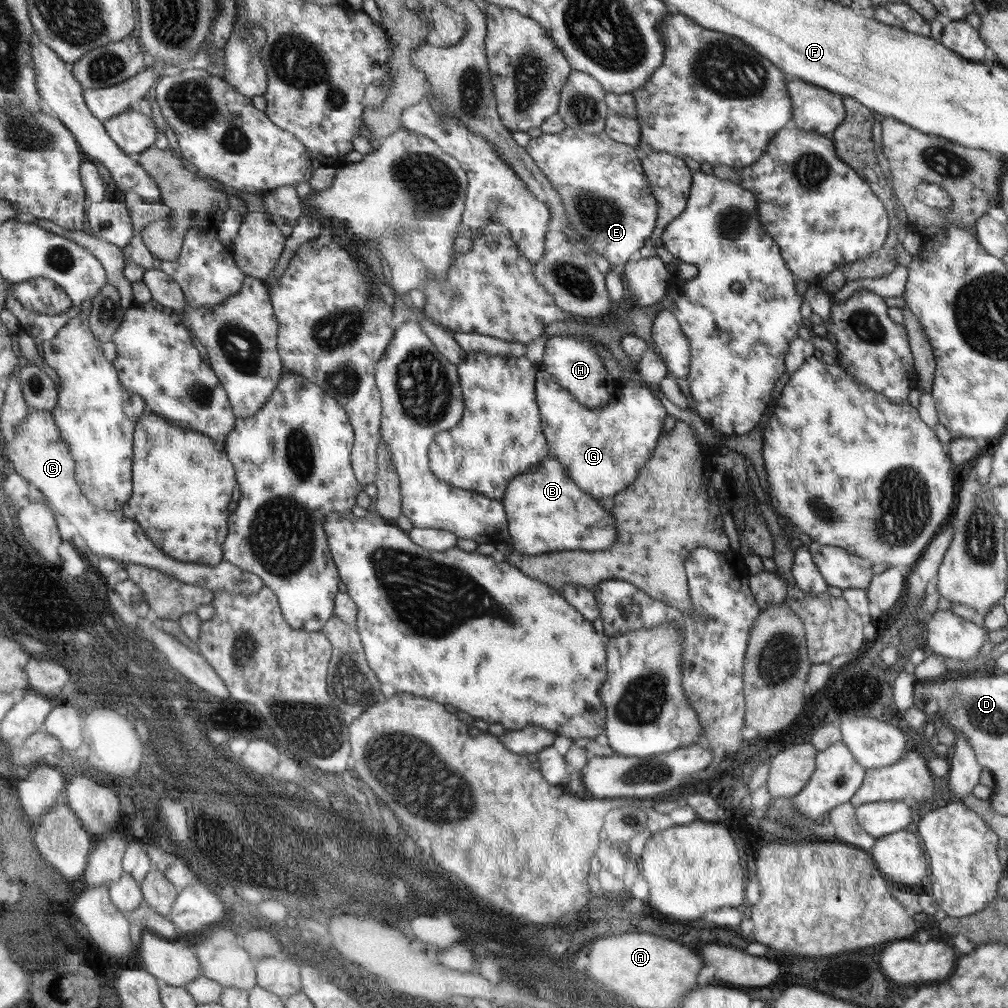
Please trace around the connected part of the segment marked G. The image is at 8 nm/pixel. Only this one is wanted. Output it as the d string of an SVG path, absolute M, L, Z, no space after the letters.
M537 369L536 395L537 403L540 405L541 424L544 426L545 437L551 450L550 456L560 462L566 474L586 494L598 501L620 494L634 482L638 477L637 472L652 456L661 436L664 419L668 415L660 399L638 380L625 380L620 388L614 390L612 399L606 406L591 409L583 405L558 380L552 380L549 372Z

